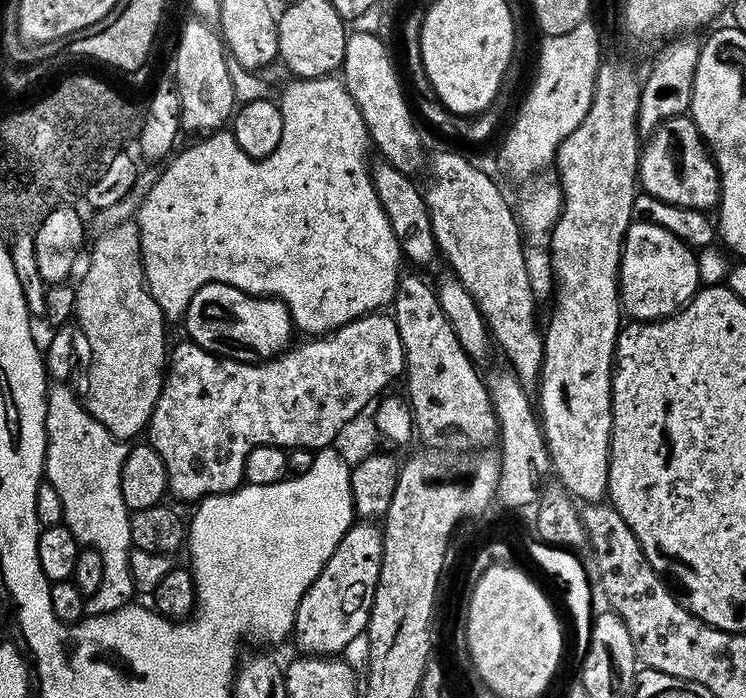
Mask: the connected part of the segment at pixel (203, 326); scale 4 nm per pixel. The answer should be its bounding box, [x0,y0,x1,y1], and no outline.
[186,284,294,362]

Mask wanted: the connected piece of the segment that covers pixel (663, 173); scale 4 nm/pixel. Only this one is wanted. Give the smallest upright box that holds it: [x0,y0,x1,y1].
[639,115,720,213]

